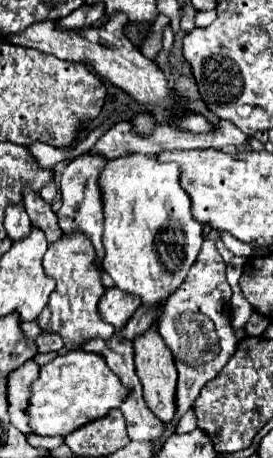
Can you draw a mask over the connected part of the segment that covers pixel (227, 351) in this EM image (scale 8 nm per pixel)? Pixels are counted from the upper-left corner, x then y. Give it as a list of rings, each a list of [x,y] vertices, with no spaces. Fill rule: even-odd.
[[[206,238],[200,250],[198,260],[190,268],[184,284],[176,290],[164,312],[158,318],[158,330],[164,338],[166,346],[172,350],[176,370],[178,370],[178,384],[176,384],[176,420],[172,424],[164,424],[164,440],[174,434],[180,418],[190,410],[192,402],[200,394],[202,386],[210,382],[232,358],[236,352],[238,340],[234,336],[234,328],[230,324],[230,296],[232,290],[226,282],[226,264],[222,256],[214,248],[214,240]],[[194,316],[206,318],[194,318]]]

